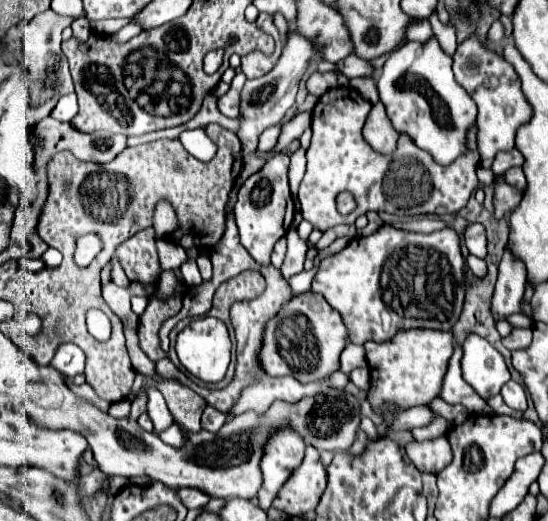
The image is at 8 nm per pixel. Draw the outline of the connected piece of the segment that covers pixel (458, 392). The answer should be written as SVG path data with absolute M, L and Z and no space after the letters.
M459 349L453 353L453 357L449 359L449 371L445 373L445 379L443 379L443 387L441 387L441 393L439 397L443 401L447 401L449 405L463 405L467 407L469 413L473 415L491 415L491 407L485 403L485 399L481 399L467 383L465 379L461 377L461 353Z

